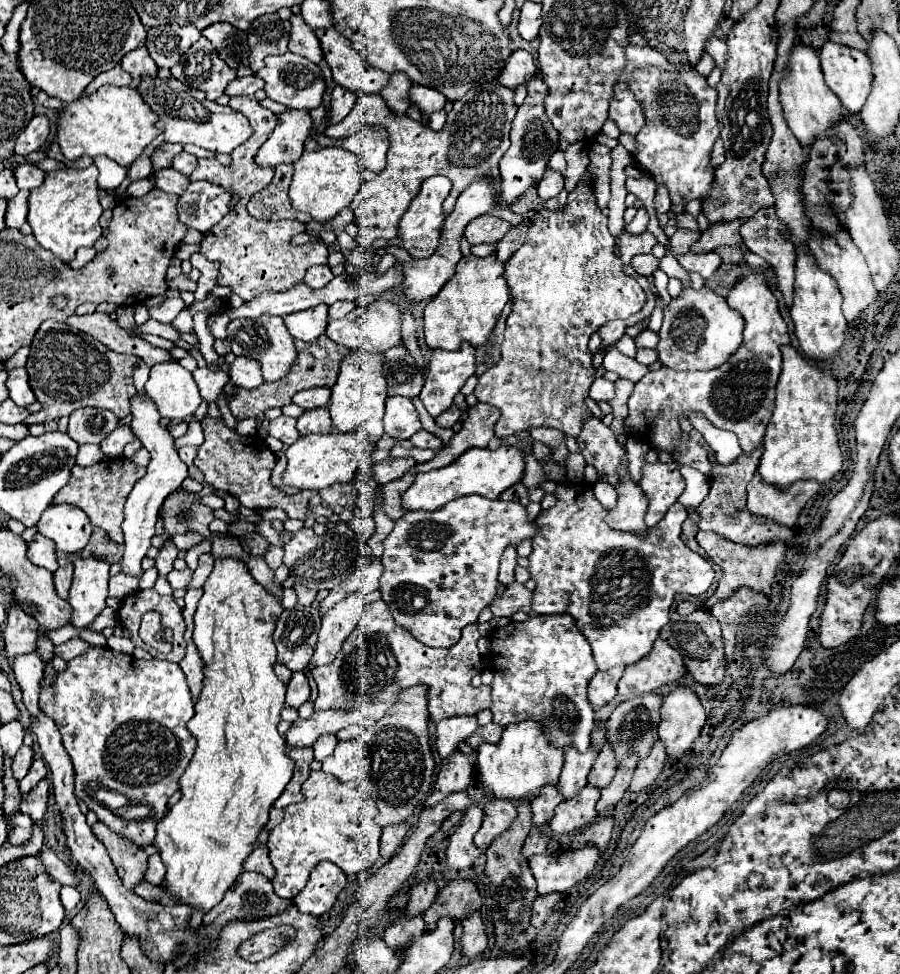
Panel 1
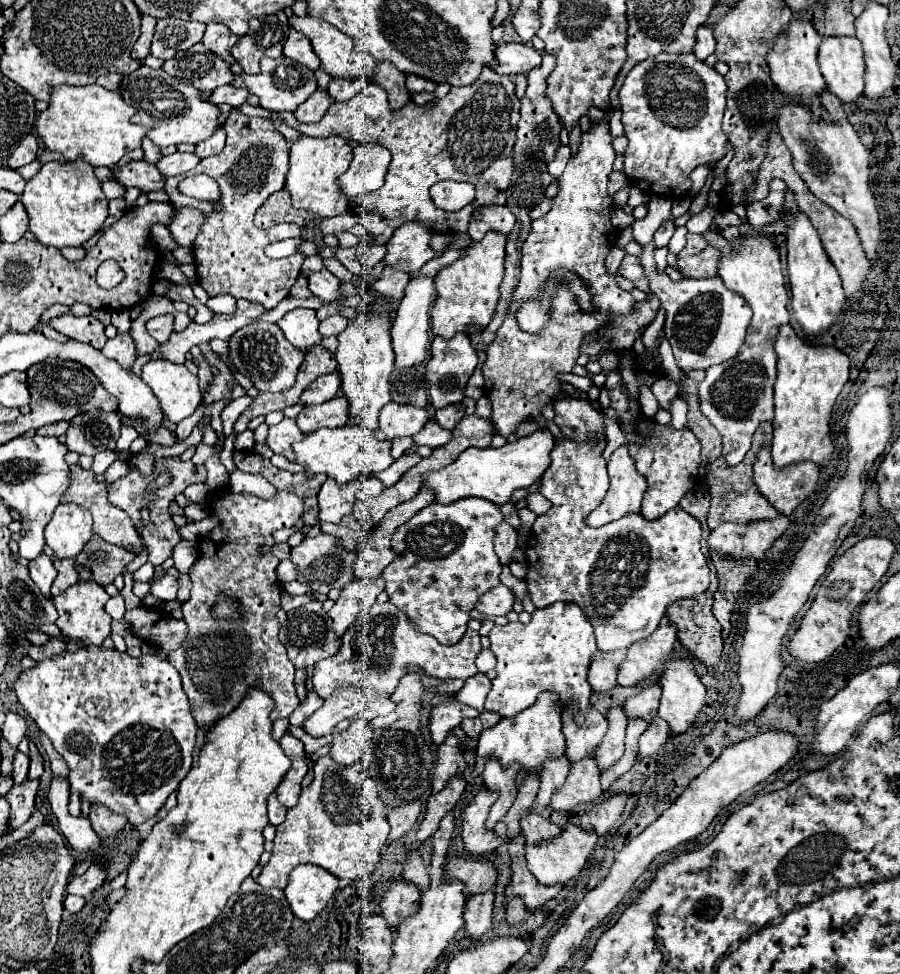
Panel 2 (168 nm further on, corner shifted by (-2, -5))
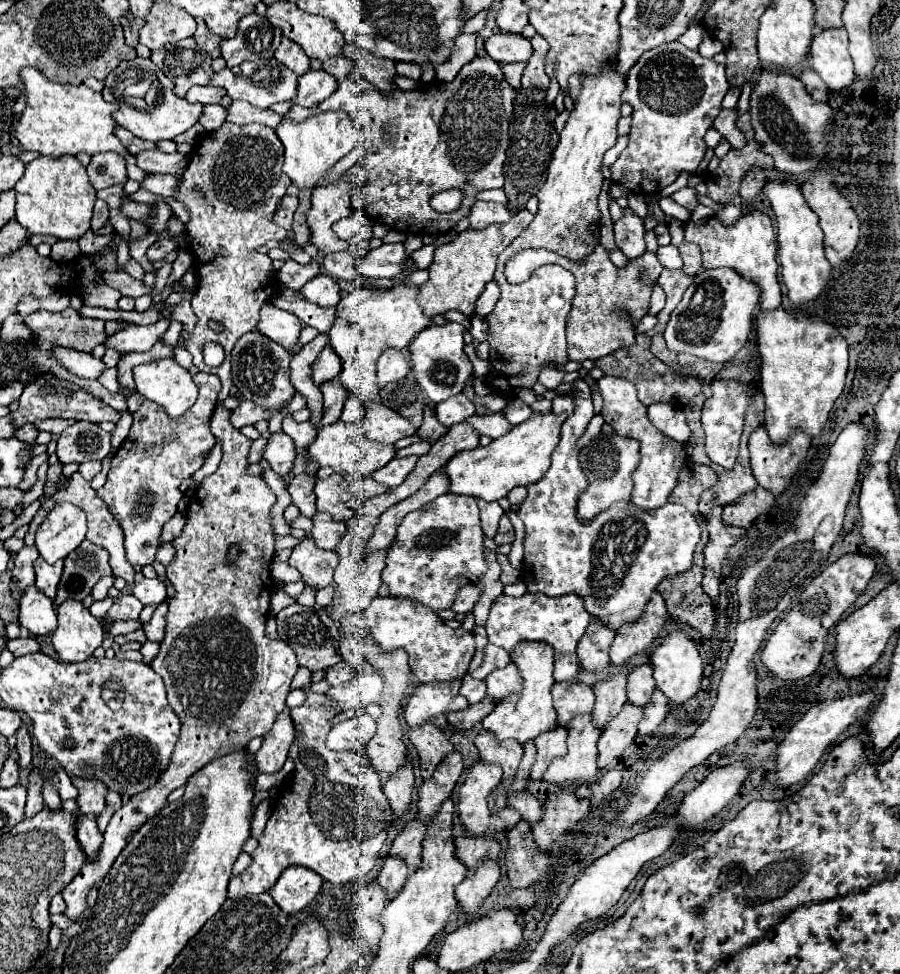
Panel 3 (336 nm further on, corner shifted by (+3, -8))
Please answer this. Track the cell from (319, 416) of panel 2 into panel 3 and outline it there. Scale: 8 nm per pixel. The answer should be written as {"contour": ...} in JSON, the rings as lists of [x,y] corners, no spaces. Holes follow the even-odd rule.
{"contour":[[[331,380],[323,386],[319,386],[321,392],[323,392],[323,398],[325,398],[325,412],[323,412],[323,420],[321,424],[327,426],[327,424],[333,424],[339,420],[341,416],[341,410],[343,410],[343,402],[347,400],[347,390],[343,390],[343,384]]]}

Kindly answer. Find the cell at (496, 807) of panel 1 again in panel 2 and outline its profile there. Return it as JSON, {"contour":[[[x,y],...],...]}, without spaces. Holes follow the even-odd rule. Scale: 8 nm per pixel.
{"contour":[[[494,759],[486,761],[486,769],[484,769],[484,783],[488,791],[496,791],[498,799],[494,801],[494,807],[490,809],[488,821],[486,821],[486,829],[492,831],[494,825],[508,813],[508,809],[512,807],[514,799],[516,799],[516,791],[518,791],[518,767],[512,765],[510,769],[502,769],[500,763],[496,763]]]}

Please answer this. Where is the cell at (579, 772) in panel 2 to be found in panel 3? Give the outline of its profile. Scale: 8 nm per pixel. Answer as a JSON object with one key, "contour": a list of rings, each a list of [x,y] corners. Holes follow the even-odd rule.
{"contour":[[[591,714],[573,718],[567,736],[567,754],[563,758],[555,758],[551,766],[545,770],[543,780],[551,786],[569,786],[569,784],[585,784],[597,774],[597,740],[601,736],[601,728],[593,724]]]}

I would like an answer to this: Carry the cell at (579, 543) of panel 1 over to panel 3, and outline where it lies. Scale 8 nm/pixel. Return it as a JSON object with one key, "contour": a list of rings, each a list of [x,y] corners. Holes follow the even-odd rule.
{"contour":[[[573,380],[571,382],[571,398],[575,400],[573,414],[563,422],[561,428],[561,440],[557,448],[551,454],[551,466],[547,474],[539,480],[527,486],[527,498],[523,500],[517,516],[525,524],[525,558],[521,566],[521,578],[527,584],[527,592],[543,592],[547,596],[561,596],[561,594],[581,594],[587,606],[587,612],[591,616],[601,618],[605,624],[609,624],[613,630],[619,626],[633,622],[641,616],[645,604],[649,602],[653,590],[665,576],[677,576],[691,568],[693,550],[699,542],[701,530],[693,514],[681,504],[663,504],[655,510],[643,510],[635,506],[633,502],[613,502],[607,510],[597,514],[591,524],[583,524],[577,518],[577,500],[583,488],[587,486],[585,474],[579,464],[579,448],[575,448],[575,442],[585,432],[589,420],[593,418],[593,398],[591,388],[585,380]]]}

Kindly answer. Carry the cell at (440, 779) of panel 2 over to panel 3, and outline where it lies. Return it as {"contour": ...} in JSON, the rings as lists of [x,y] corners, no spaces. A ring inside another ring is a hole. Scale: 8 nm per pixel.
{"contour":[[[431,722],[423,726],[411,726],[409,728],[409,740],[419,752],[421,760],[421,776],[431,778],[437,764],[453,750],[453,744],[449,738]]]}

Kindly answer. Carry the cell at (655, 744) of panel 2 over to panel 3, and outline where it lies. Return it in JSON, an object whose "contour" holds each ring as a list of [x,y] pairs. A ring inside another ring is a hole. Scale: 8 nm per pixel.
{"contour":[[[655,688],[651,700],[643,708],[645,714],[643,714],[643,720],[639,722],[639,734],[651,734],[659,726],[659,722],[665,720],[667,712],[669,712],[667,706],[669,706],[667,696],[661,690]]]}

